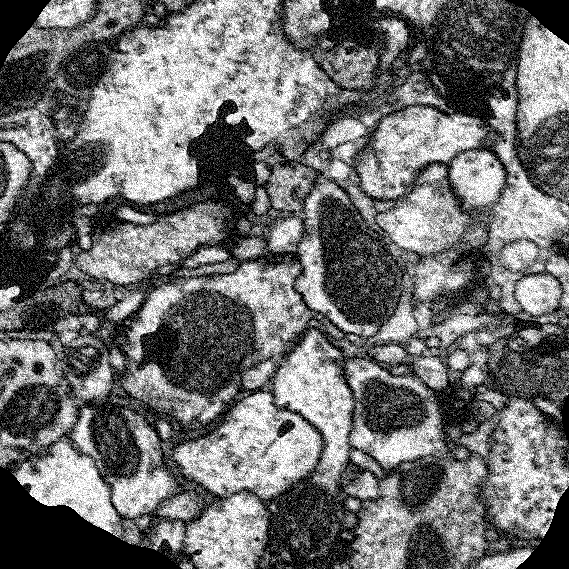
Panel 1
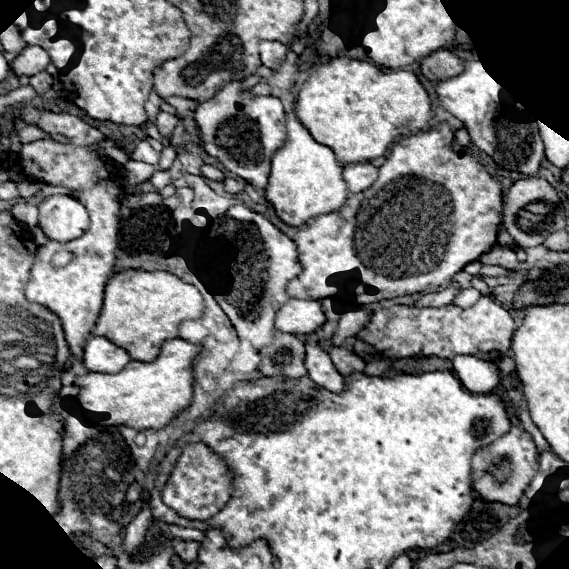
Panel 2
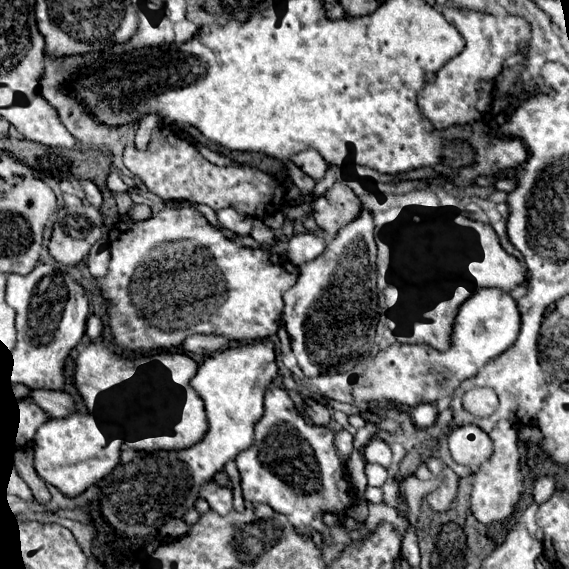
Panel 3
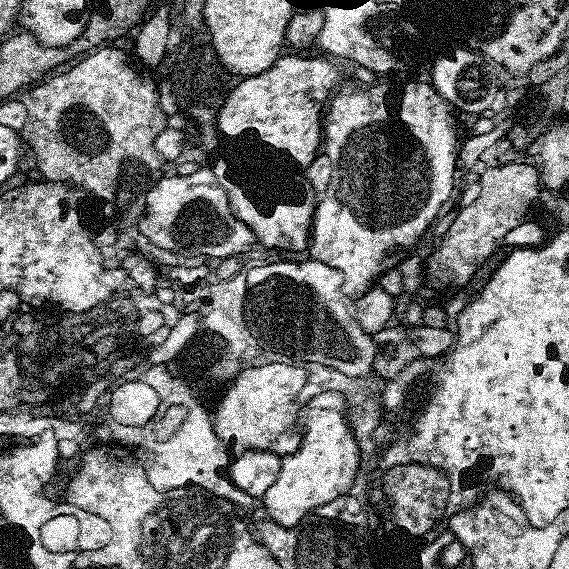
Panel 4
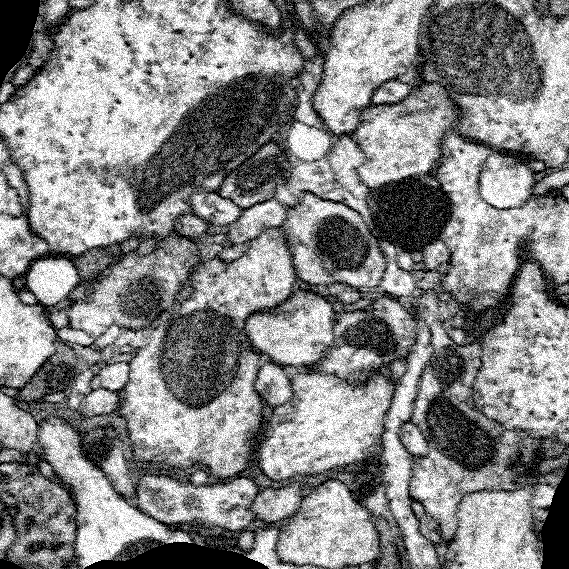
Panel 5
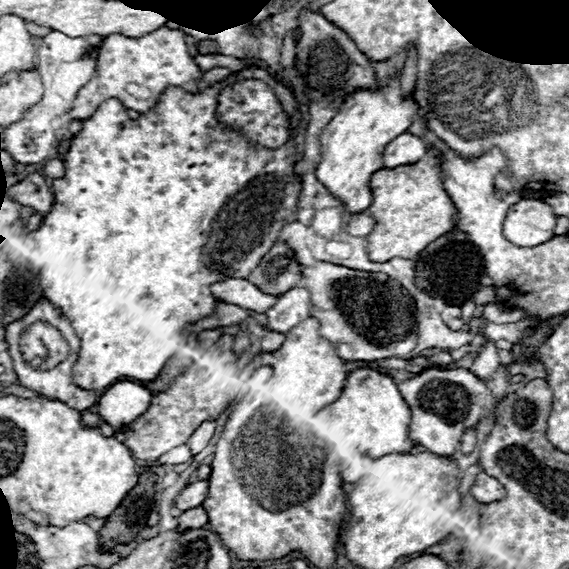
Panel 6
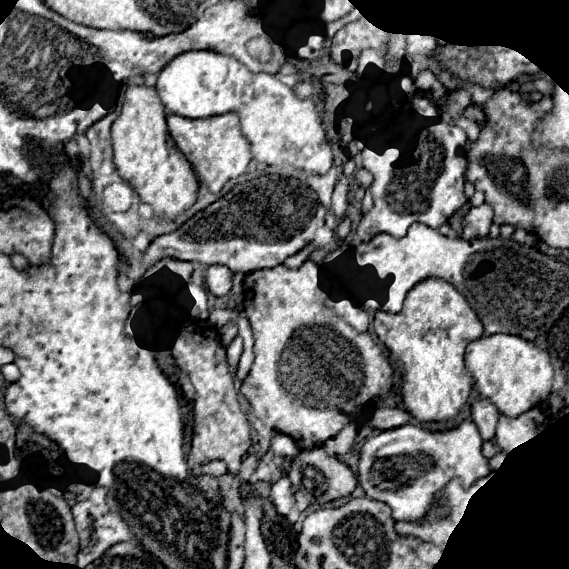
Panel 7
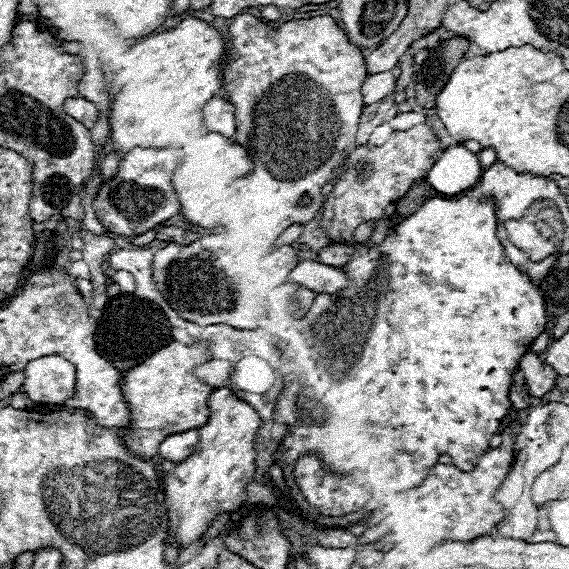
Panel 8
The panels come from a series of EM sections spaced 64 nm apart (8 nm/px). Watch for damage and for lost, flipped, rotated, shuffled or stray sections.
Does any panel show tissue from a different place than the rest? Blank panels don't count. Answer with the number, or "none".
none

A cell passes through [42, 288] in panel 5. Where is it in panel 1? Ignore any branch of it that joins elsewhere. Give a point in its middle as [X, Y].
[127, 213]

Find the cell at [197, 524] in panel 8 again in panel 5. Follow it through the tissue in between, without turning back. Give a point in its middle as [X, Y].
[376, 41]

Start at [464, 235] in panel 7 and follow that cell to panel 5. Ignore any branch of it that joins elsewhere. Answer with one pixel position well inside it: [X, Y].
[409, 433]

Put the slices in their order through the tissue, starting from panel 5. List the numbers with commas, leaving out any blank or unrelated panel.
5, 8, 6, 2, 4, 1, 3, 7

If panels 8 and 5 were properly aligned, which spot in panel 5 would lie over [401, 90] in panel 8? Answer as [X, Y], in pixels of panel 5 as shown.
[88, 368]

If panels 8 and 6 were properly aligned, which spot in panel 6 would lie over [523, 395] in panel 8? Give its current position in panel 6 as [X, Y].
[50, 173]

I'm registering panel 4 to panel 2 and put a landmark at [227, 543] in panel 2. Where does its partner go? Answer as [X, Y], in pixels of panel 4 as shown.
[474, 526]

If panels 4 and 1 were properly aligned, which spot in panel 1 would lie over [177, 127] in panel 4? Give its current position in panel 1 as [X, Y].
[348, 498]

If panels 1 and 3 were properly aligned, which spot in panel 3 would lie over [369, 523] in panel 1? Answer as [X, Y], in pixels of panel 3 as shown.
[199, 530]

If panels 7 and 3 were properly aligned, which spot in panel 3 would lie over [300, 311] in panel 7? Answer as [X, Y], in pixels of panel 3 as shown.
[236, 298]

